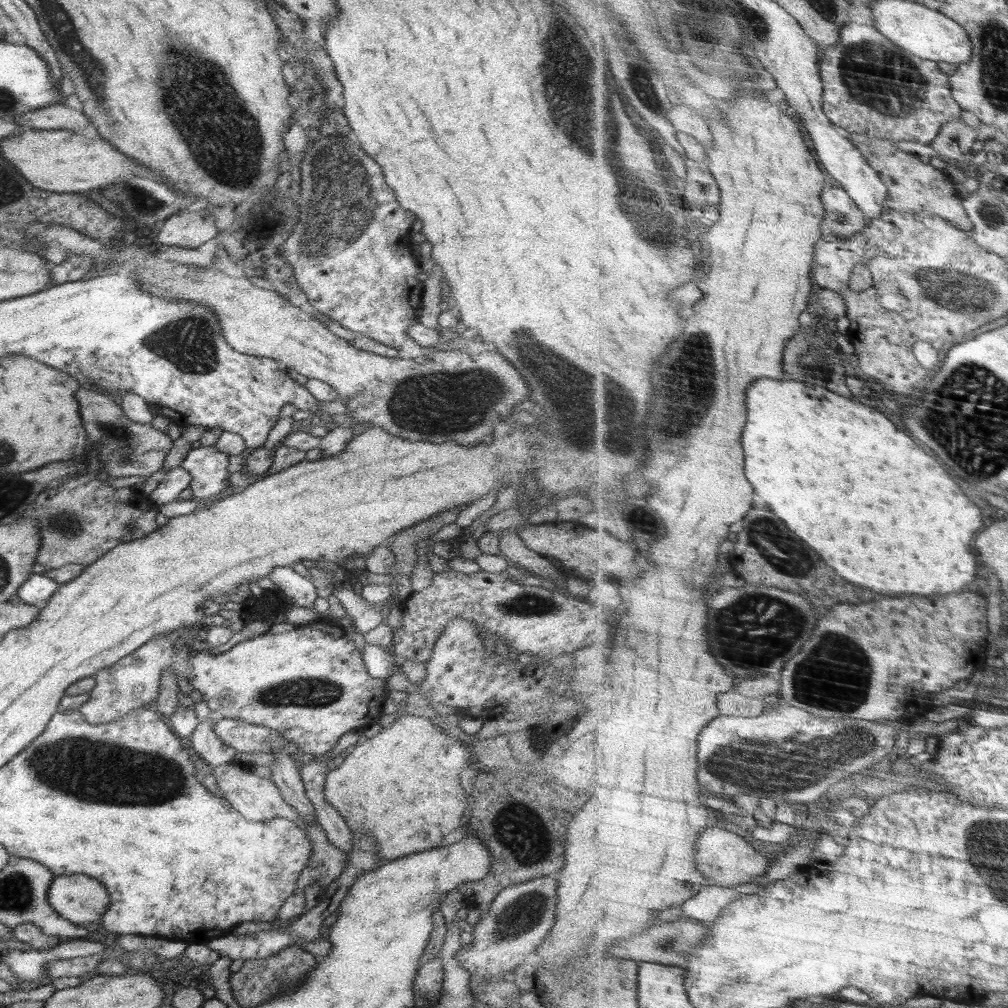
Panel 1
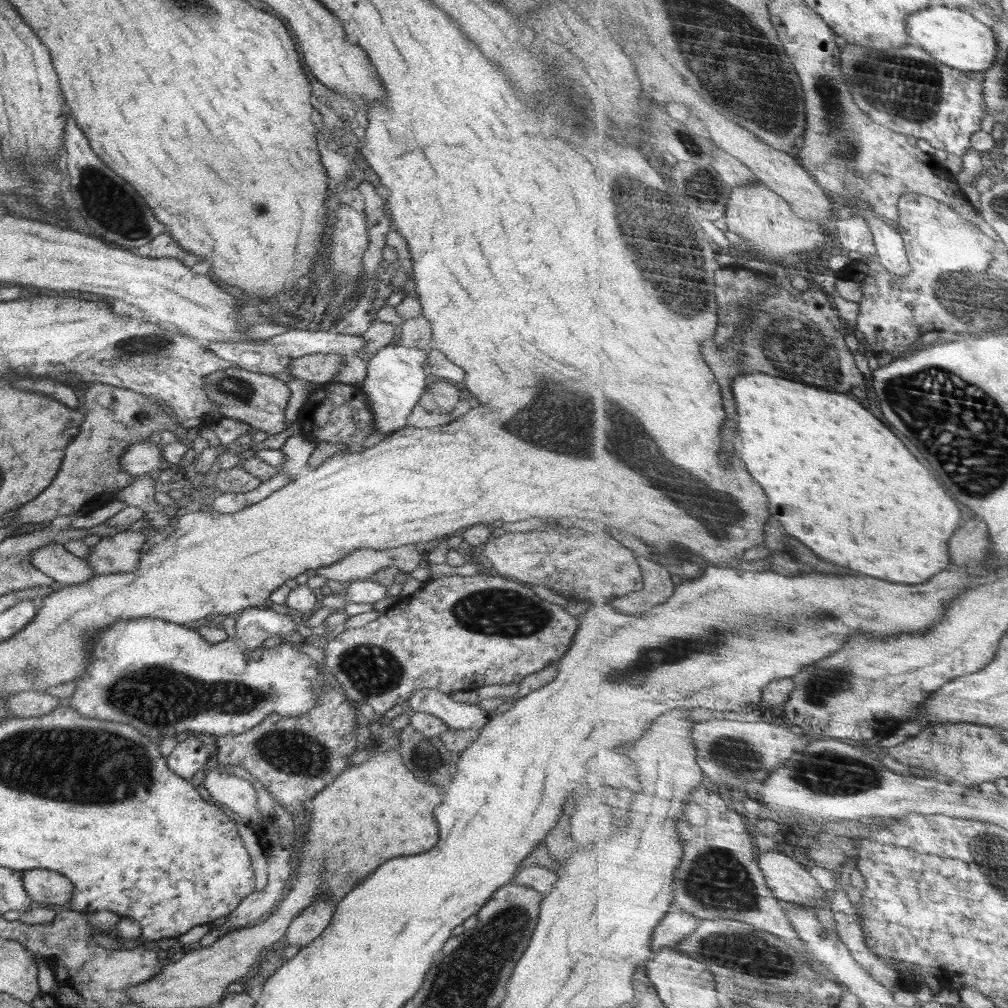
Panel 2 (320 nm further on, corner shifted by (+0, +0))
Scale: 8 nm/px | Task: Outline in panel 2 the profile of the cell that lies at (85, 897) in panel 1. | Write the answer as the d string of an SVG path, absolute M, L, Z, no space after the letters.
M23 871L24 891L34 905L66 904L72 900L72 882L56 872Z

